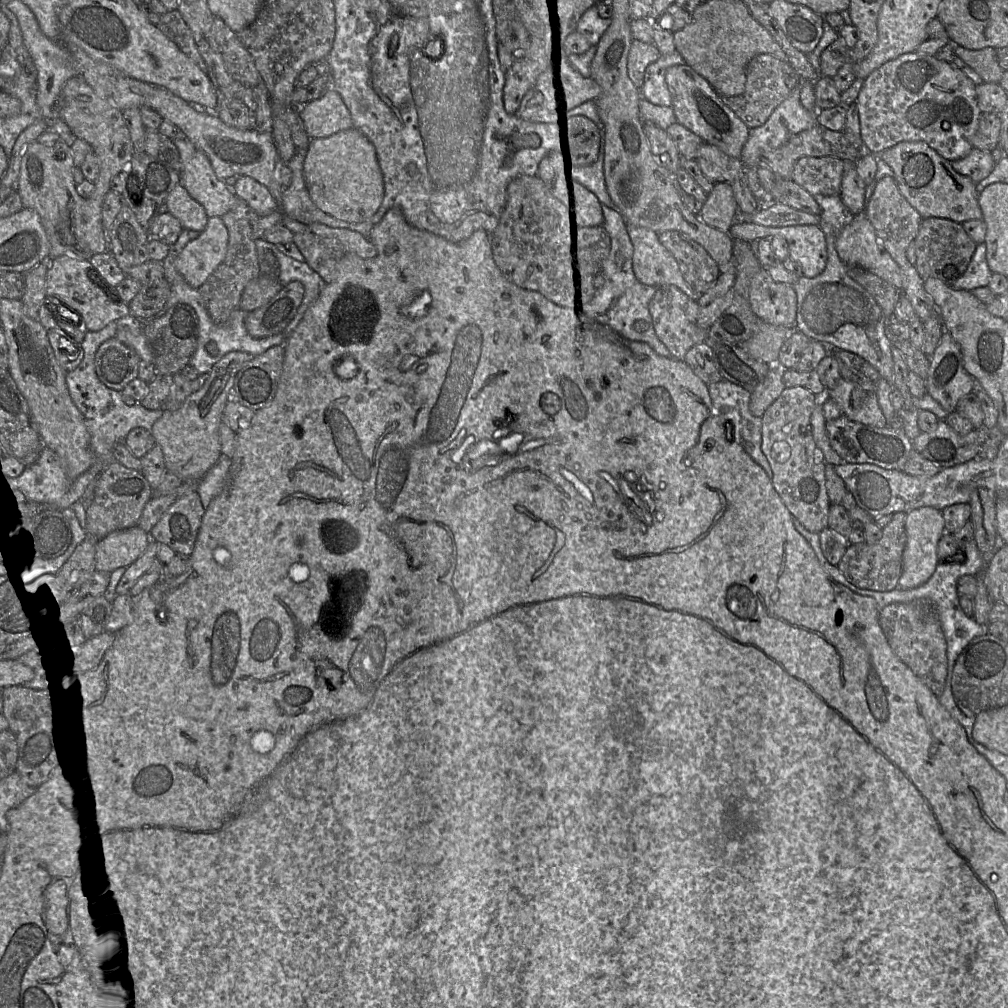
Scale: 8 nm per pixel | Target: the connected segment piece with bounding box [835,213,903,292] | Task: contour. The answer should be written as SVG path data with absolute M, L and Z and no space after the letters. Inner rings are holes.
M863 213L854 215L853 219L844 226L836 238L836 251L839 258L847 267L860 267L902 292L903 279L897 263L885 250L883 243L876 237L875 232Z

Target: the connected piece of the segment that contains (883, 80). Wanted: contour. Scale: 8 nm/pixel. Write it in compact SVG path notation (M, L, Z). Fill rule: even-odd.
M916 52L889 60L872 71L864 79L854 105L859 115L863 151L880 154L900 142L923 141L949 162L962 159L972 151L972 139L983 114L973 81L954 65Z

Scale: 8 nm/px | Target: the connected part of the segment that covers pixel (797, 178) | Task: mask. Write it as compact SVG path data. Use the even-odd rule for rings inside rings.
M832 156L801 157L794 163L790 179L811 195L839 195L843 170L844 161Z

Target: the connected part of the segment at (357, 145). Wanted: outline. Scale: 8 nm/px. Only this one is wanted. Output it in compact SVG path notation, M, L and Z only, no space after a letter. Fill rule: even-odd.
M354 127L326 138L310 139L304 157L303 177L314 205L322 212L348 223L359 223L370 218L383 198L383 176L375 148Z

